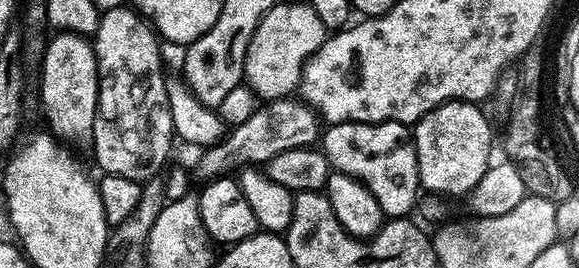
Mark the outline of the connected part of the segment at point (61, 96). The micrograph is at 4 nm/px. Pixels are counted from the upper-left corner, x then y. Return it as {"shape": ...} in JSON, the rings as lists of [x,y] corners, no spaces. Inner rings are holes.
{"shape":[[[57,32],[55,36],[53,41],[51,39],[45,44],[43,60],[38,65],[40,105],[44,108],[44,117],[48,120],[47,128],[51,136],[73,150],[84,148],[87,150],[92,144],[100,94],[96,50],[93,42],[79,33]]]}

